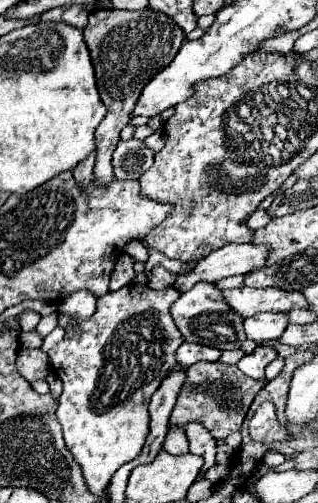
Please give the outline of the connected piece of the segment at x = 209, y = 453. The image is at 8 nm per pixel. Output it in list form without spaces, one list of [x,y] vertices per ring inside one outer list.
[[[187,423],[187,439],[189,439],[189,451],[195,455],[203,457],[203,469],[199,479],[203,479],[203,473],[215,465],[215,439],[211,437],[211,433],[201,425],[201,423]]]

